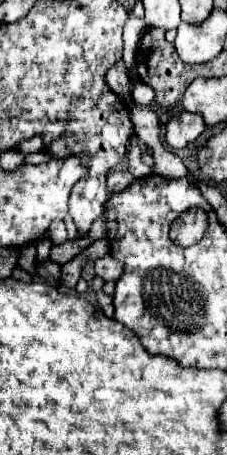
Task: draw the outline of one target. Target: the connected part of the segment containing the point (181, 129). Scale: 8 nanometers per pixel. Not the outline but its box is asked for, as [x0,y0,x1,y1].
[166,111,206,149]

